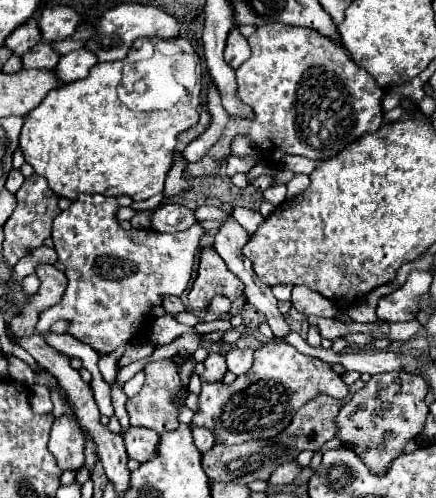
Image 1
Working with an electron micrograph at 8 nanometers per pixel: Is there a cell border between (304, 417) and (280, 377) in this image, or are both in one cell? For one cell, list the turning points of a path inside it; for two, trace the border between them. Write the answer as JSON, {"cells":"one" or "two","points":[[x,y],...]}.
{"cells":"two","points":[[282,433],[283,430],[287,429],[288,423],[291,423],[295,412],[302,408],[303,404],[316,398],[319,394],[323,394]]}

